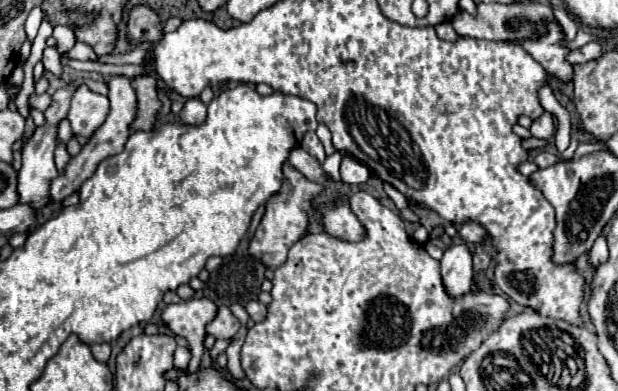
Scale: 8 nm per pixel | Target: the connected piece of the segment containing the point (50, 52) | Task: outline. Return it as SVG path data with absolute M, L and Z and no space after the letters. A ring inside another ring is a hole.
M44 48L44 58L42 58L42 64L48 72L52 72L54 76L62 76L62 62L60 62L60 54L56 48Z

